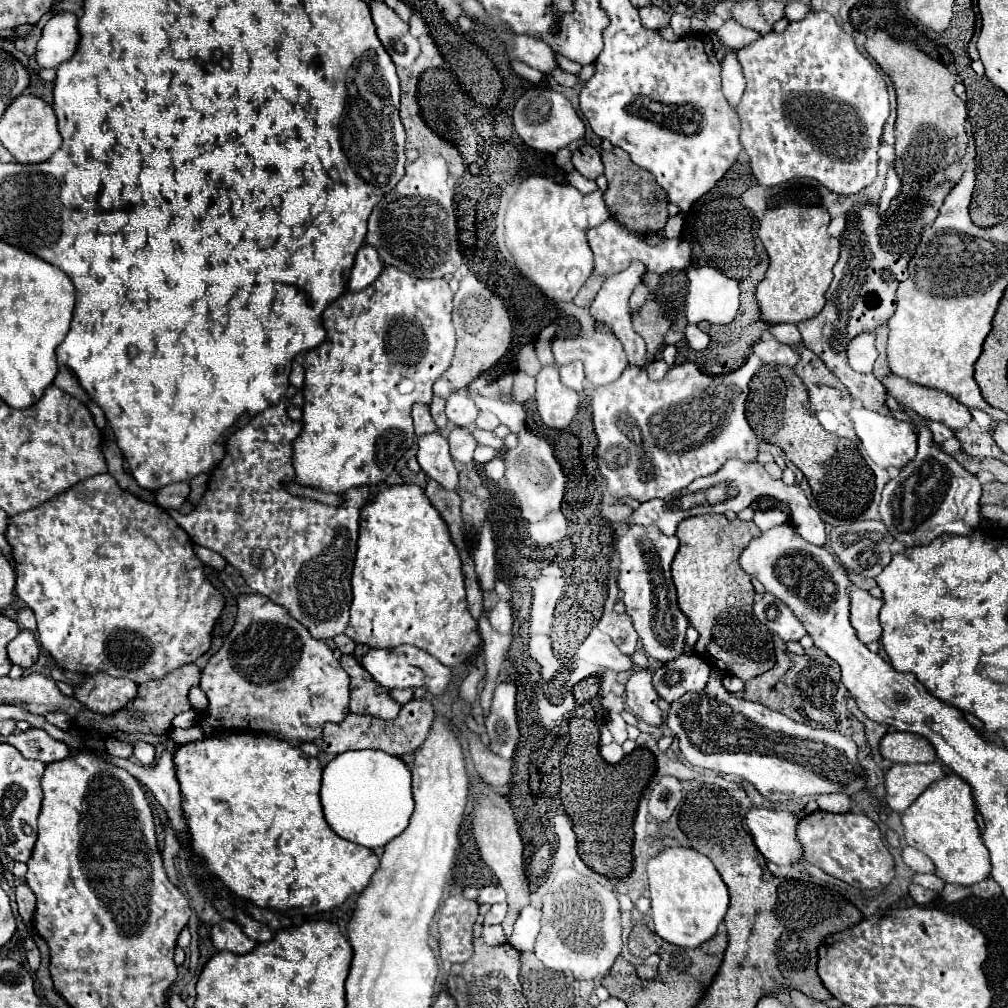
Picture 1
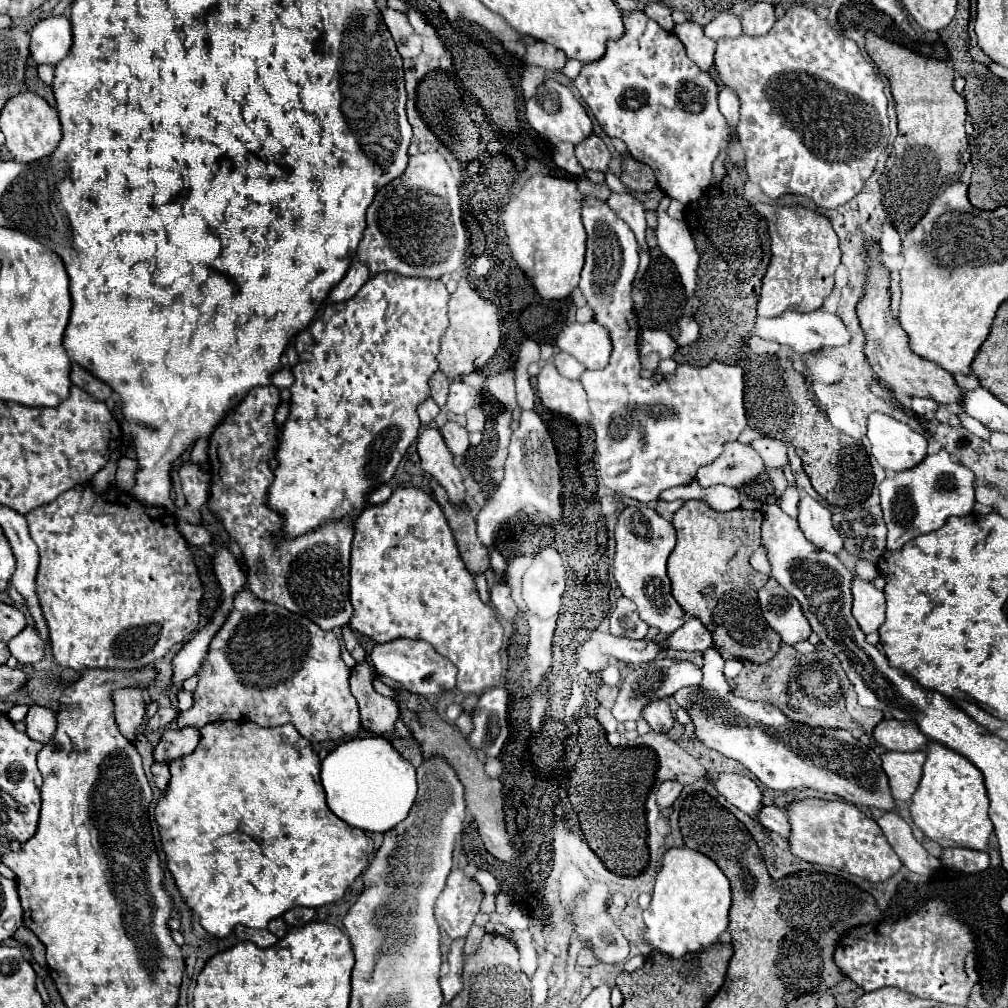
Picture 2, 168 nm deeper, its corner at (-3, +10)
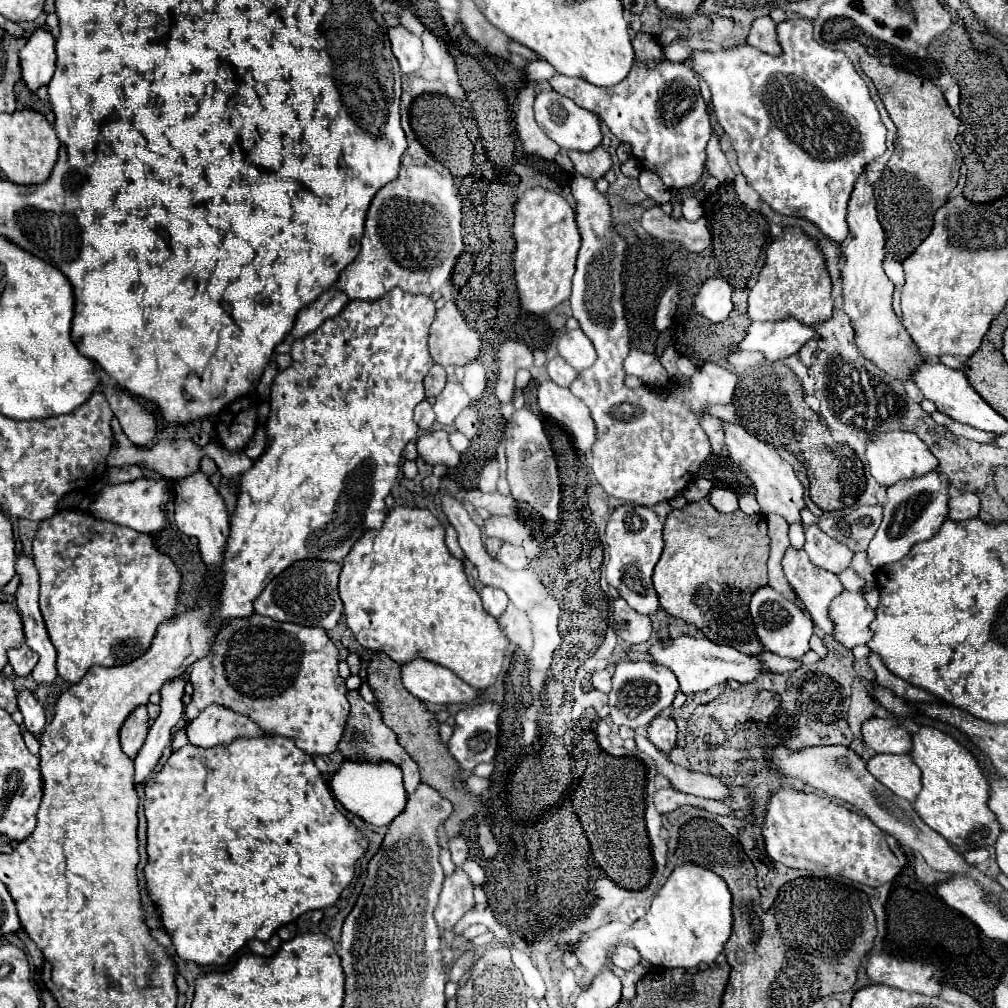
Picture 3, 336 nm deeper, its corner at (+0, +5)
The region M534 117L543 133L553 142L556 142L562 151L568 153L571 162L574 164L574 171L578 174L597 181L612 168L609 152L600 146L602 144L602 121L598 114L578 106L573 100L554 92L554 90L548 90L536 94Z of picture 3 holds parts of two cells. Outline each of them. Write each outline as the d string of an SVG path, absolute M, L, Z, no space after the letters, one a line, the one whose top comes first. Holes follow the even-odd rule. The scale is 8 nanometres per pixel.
M554 90L542 91L536 94L534 117L543 133L553 142L556 142L564 152L571 150L591 152L591 150L602 144L602 121L598 114L578 106L573 100L554 92Z
M599 145L594 150L591 150L591 152L571 150L567 153L574 164L574 171L587 178L591 178L591 180L599 180L612 168L612 159L607 149L603 148L603 146Z

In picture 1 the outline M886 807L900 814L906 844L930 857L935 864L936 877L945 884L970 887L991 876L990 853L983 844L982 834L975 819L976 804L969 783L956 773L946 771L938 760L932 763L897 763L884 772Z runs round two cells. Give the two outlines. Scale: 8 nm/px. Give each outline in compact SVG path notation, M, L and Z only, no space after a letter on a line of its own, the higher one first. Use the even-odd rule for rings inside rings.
M938 760L932 763L897 763L884 772L886 807L903 813L935 780L942 779L945 767Z
M945 771L942 779L929 784L927 789L915 799L915 802L903 813L900 813L900 822L904 827L906 844L930 857L932 863L935 864L936 877L940 877L945 884L970 887L991 876L990 853L983 844L982 834L979 826L977 826L975 819L977 813L972 788L969 783L950 771Z

